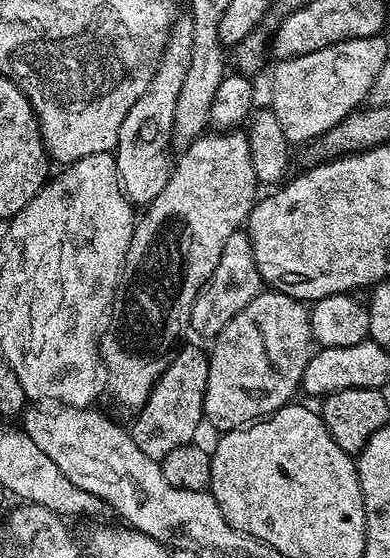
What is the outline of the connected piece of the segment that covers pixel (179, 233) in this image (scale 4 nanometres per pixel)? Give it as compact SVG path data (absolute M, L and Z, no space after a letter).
M241 132L212 133L194 139L180 151L181 159L178 162L176 159L169 171L167 188L163 188L163 192L144 207L142 214L145 215L136 219L125 257L120 298L111 314L113 323L109 331L106 334L104 331L99 338L101 365L105 368L108 389L111 394L113 390L114 396L123 405L130 406L133 412L141 409L147 396L151 396L153 385L169 367L169 359L182 341L181 333L186 333L197 293L204 288L211 272L215 272L227 236L238 233L246 225L259 198L259 183L255 168L251 168L248 137Z

